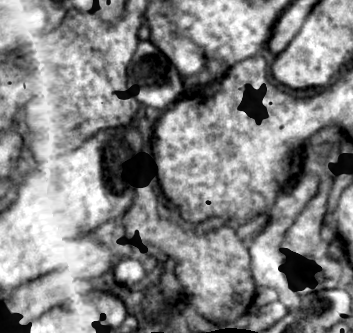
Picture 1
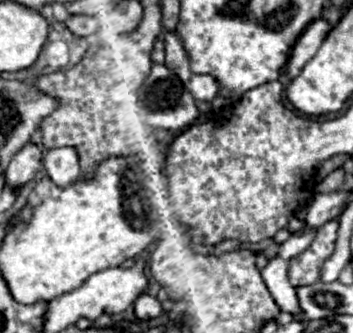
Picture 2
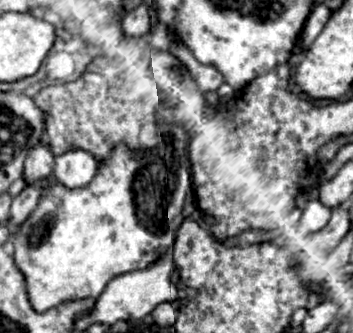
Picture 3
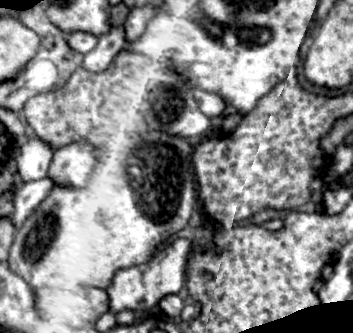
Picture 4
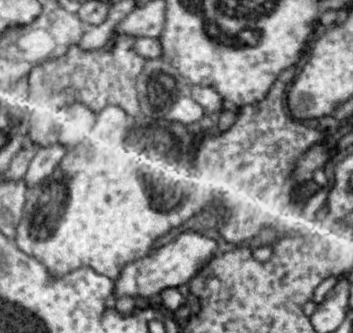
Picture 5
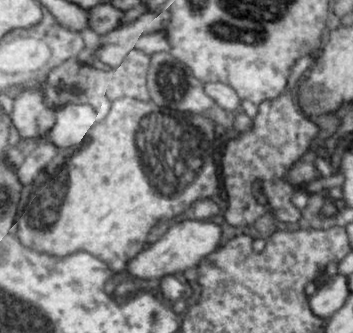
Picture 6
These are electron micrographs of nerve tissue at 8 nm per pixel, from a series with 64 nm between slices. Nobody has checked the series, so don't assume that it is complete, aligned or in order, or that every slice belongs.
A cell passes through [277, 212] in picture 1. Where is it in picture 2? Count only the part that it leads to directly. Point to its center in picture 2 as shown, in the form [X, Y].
[325, 207]

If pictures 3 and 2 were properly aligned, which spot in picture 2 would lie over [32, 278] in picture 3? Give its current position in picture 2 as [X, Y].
[18, 265]

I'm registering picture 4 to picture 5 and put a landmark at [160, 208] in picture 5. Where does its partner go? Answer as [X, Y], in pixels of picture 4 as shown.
[157, 215]

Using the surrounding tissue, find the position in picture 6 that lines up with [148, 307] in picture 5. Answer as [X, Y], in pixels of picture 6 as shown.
[146, 295]

